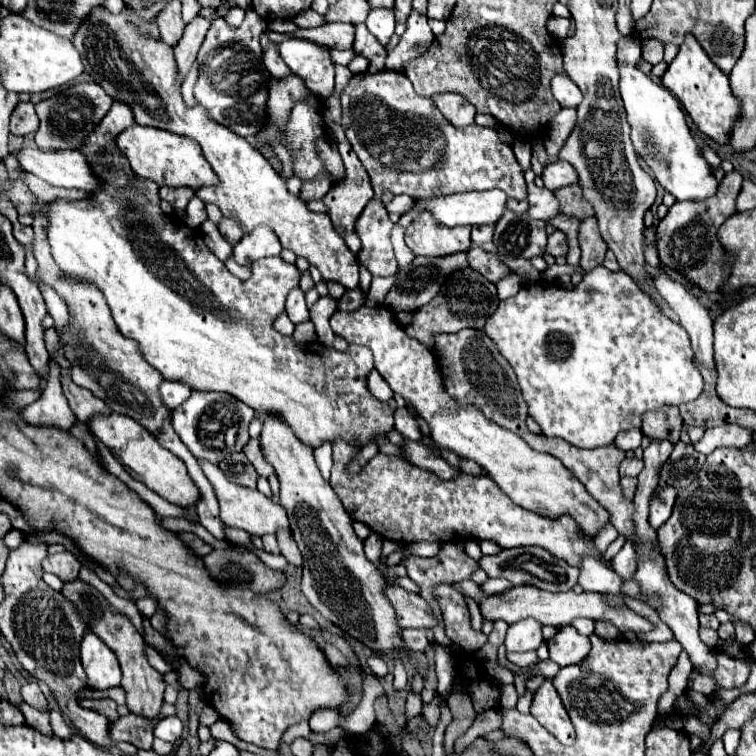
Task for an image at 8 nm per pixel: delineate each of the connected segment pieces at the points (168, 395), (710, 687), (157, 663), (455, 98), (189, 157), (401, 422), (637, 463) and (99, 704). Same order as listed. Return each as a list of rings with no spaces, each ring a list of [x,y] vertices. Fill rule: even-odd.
[[[161,382],[161,400],[165,402],[165,406],[169,406],[171,410],[177,408],[181,402],[185,402],[191,394],[191,388],[181,384],[181,382]]]
[[[693,671],[694,678],[689,679],[689,687],[697,692],[706,696],[711,696],[715,689],[715,681],[711,677],[703,676],[702,674]],[[697,673],[697,677],[695,677]]]
[[[147,647],[146,655],[150,665],[153,668],[155,668],[157,671],[159,671],[160,673],[165,674],[165,673],[173,671],[173,667],[171,666],[171,664],[166,662],[162,658],[160,653],[158,653],[155,649],[151,647]]]
[[[445,92],[445,94],[431,96],[431,100],[445,114],[445,118],[451,124],[455,124],[459,128],[473,124],[475,106],[471,102],[467,102],[461,94],[457,94],[457,92]]]
[[[131,126],[125,132],[117,136],[117,146],[127,156],[133,172],[141,178],[157,182],[157,186],[187,186],[193,192],[197,192],[201,186],[215,186],[217,176],[213,174],[209,162],[203,158],[201,148],[191,138],[181,138],[173,132],[159,130],[159,128],[147,128],[147,126]]]
[[[397,408],[395,410],[395,430],[401,432],[409,440],[421,440],[421,436],[423,436],[417,420],[413,418],[413,414],[407,408]]]
[[[631,458],[631,460],[623,460],[621,462],[621,470],[625,476],[637,476],[643,470],[643,460]]]
[[[83,698],[79,700],[79,704],[83,708],[89,708],[89,710],[95,710],[99,714],[105,714],[105,718],[109,720],[117,720],[119,714],[117,714],[117,704],[111,700],[111,698],[101,698],[101,700],[93,700],[93,698]]]

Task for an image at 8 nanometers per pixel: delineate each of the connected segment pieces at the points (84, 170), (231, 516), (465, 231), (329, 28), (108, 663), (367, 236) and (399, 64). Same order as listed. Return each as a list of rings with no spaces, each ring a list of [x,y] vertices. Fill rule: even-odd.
[[[23,148],[17,154],[23,170],[43,178],[45,182],[61,188],[79,188],[95,192],[101,180],[91,172],[87,158],[79,150],[43,152],[39,148]]]
[[[199,462],[207,480],[213,484],[217,500],[219,500],[219,508],[221,508],[221,520],[227,526],[235,526],[241,528],[249,534],[257,534],[257,536],[265,536],[265,534],[277,534],[277,530],[285,528],[289,530],[289,520],[285,514],[285,508],[277,502],[273,502],[271,498],[263,496],[259,490],[251,490],[251,488],[243,488],[237,484],[231,484],[223,472],[219,470],[219,466],[211,464],[211,462]]]
[[[427,212],[413,218],[405,228],[405,244],[415,256],[451,256],[465,252],[471,244],[471,226],[439,226]]]
[[[333,22],[333,24],[323,24],[311,30],[295,30],[289,34],[281,34],[277,32],[266,31],[266,35],[279,44],[281,40],[289,40],[289,38],[303,38],[303,40],[313,40],[315,44],[327,46],[327,48],[335,48],[335,50],[347,50],[353,46],[353,38],[355,38],[355,26],[353,24],[345,24],[345,22]]]
[[[87,634],[81,644],[81,662],[87,672],[87,686],[91,690],[107,690],[119,686],[121,668],[115,654],[95,636]]]
[[[371,198],[361,216],[355,222],[355,232],[359,234],[363,246],[357,254],[357,260],[373,276],[393,276],[397,272],[397,260],[391,246],[391,228],[393,222],[381,200]]]
[[[411,12],[409,20],[407,20],[407,30],[401,36],[399,44],[387,52],[385,58],[385,70],[397,70],[403,72],[405,64],[417,56],[421,56],[427,48],[429,42],[433,42],[433,32],[427,24],[427,18],[421,16],[419,12]]]

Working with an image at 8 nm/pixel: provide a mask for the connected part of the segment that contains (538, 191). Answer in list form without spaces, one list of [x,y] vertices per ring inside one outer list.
[[[531,167],[525,171],[524,177],[528,191],[527,202],[529,202],[527,214],[531,218],[537,218],[537,220],[549,220],[549,218],[557,216],[559,204],[557,204],[555,194],[547,188],[537,188],[534,183],[535,174]]]

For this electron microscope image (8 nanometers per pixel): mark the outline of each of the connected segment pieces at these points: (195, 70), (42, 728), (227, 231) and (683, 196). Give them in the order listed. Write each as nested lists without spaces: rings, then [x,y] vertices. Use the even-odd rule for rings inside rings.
[[[194,62],[189,72],[189,75],[186,76],[181,86],[181,93],[187,107],[192,107],[196,103],[195,98],[193,97],[193,88],[195,82],[197,81],[198,73],[199,73],[199,65],[196,62]]]
[[[19,702],[19,710],[23,712],[25,716],[25,722],[39,730],[41,734],[51,734],[51,728],[49,728],[49,712],[47,710],[37,710],[37,708],[31,708],[29,704],[25,702]]]
[[[223,218],[221,226],[219,226],[219,232],[231,246],[235,246],[243,238],[243,232],[241,232],[239,224],[235,220],[231,220],[231,218]]]
[[[623,36],[617,44],[617,58],[621,62],[621,98],[625,104],[627,122],[631,126],[631,140],[637,156],[647,162],[655,182],[661,184],[665,192],[673,194],[677,200],[697,202],[711,198],[717,192],[719,182],[715,180],[709,162],[703,158],[701,148],[695,144],[677,98],[635,66],[641,60],[641,42],[633,36]]]

